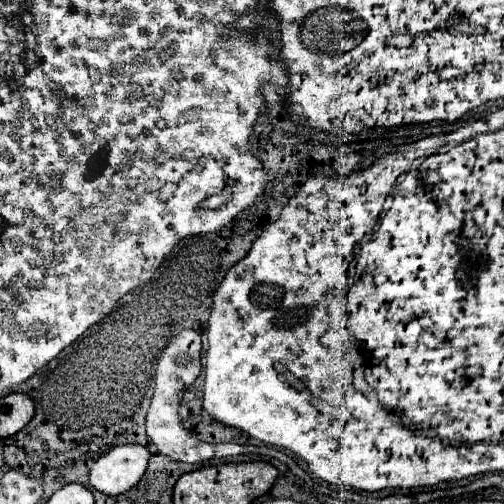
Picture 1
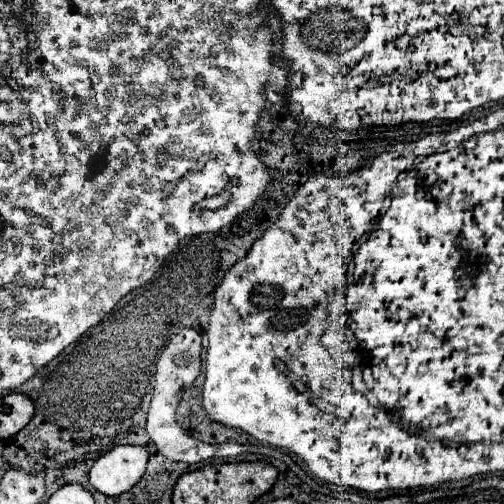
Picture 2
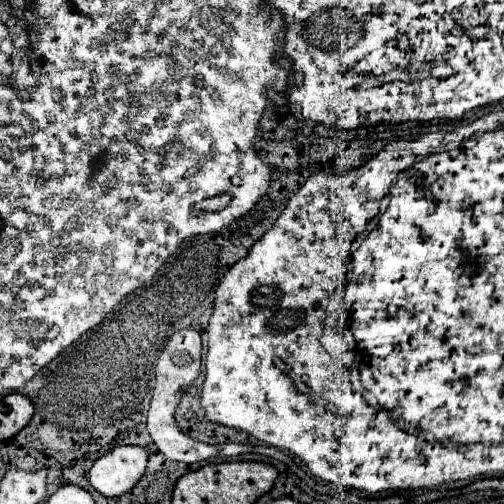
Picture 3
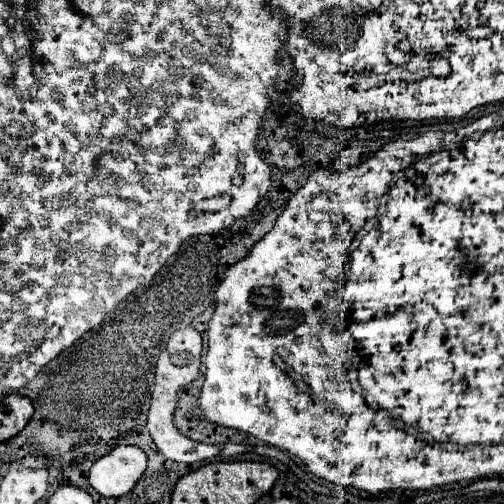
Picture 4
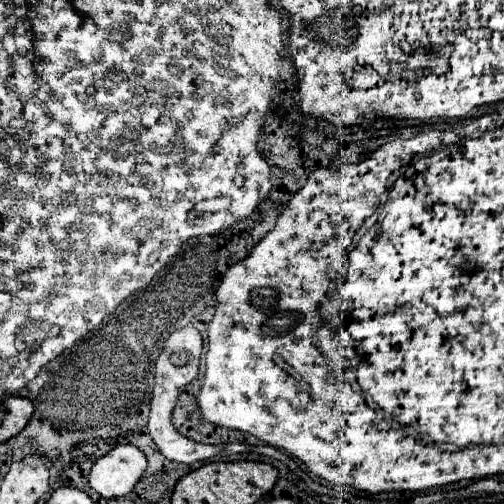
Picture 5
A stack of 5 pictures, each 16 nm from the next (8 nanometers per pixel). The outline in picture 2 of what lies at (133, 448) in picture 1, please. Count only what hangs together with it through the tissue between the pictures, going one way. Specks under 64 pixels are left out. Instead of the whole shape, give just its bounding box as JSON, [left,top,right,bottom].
[90,446,148,496]

